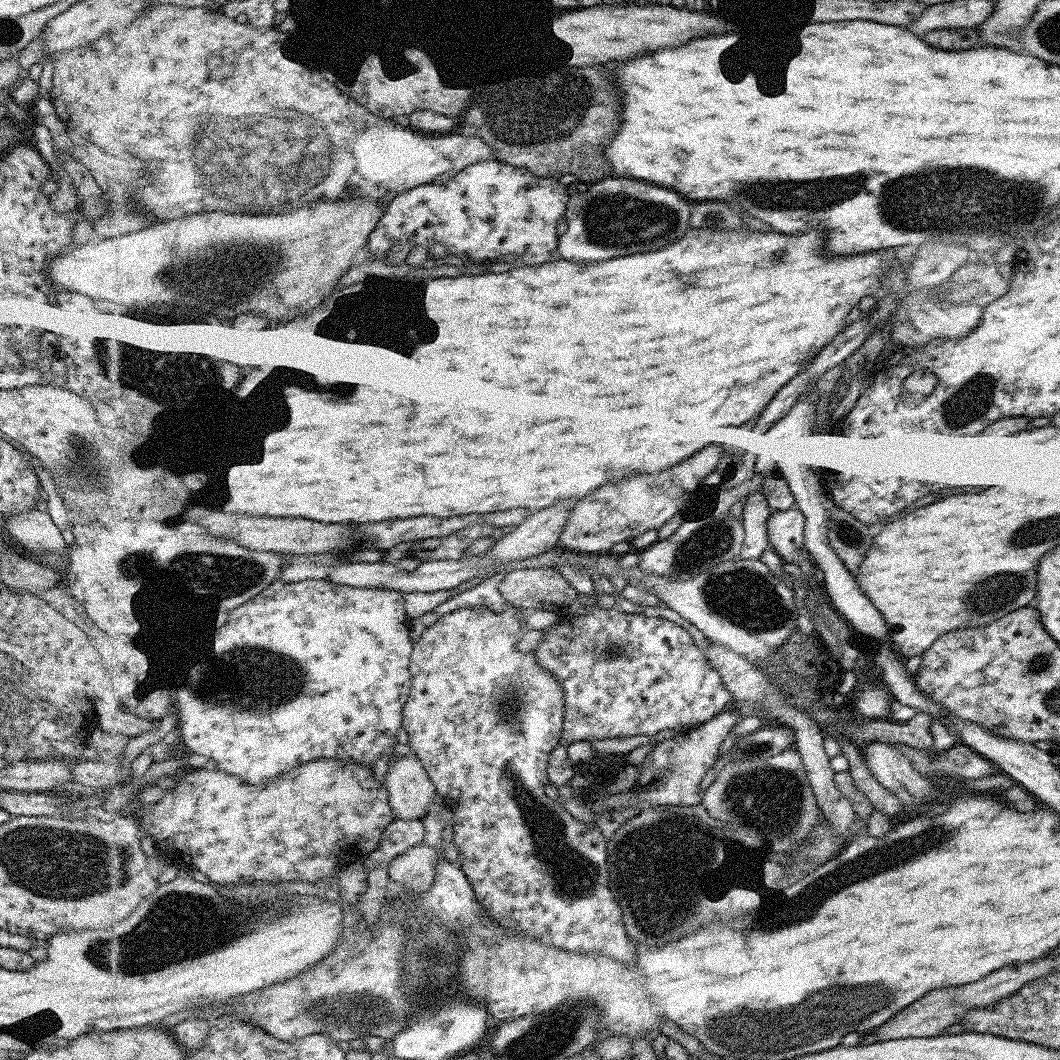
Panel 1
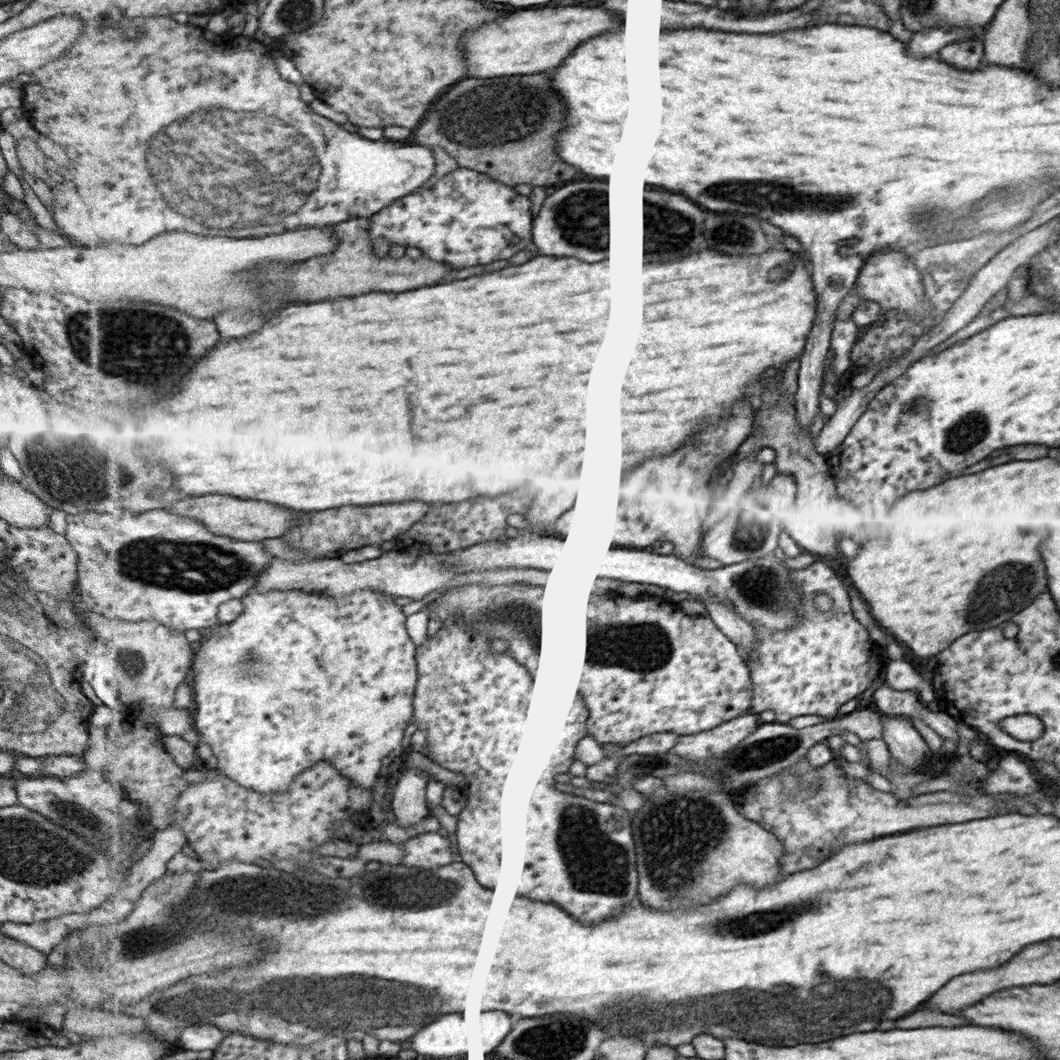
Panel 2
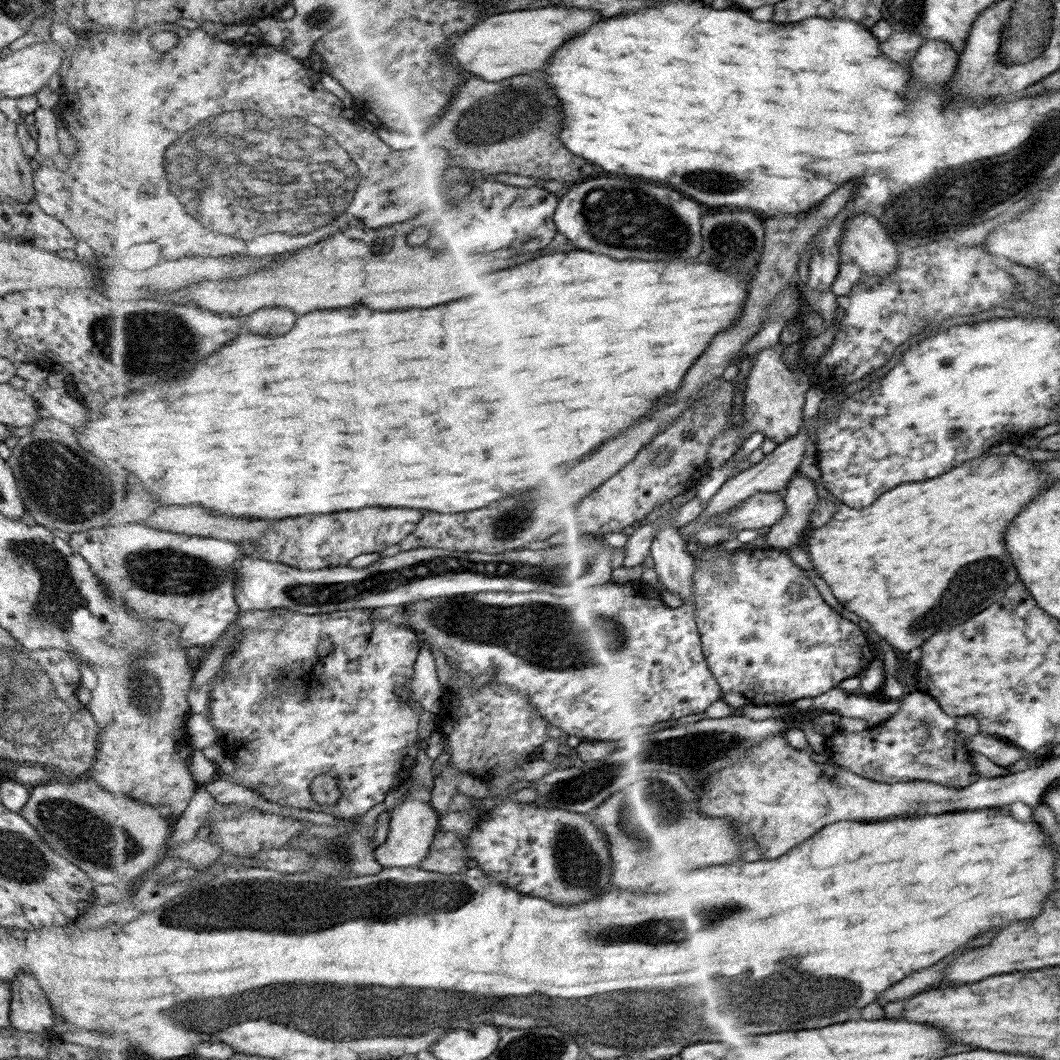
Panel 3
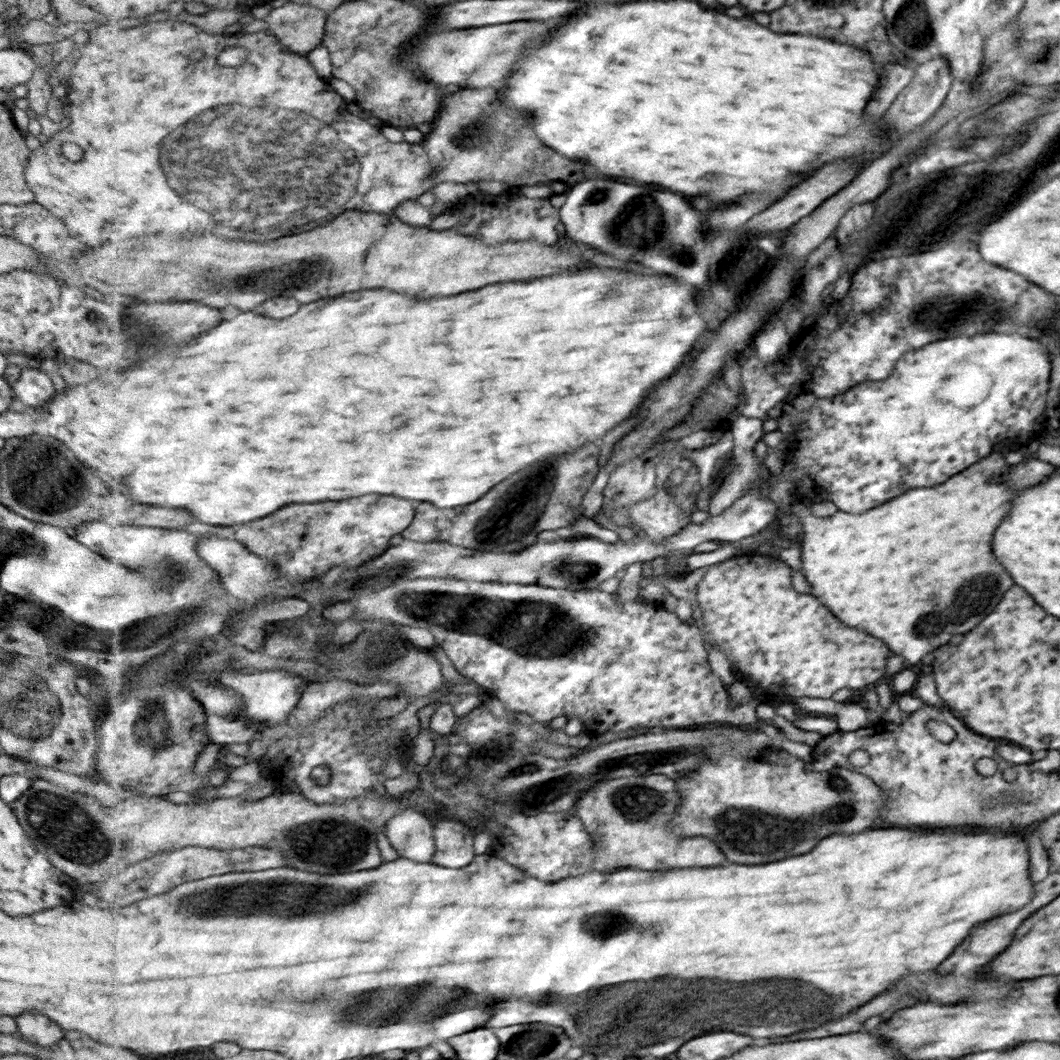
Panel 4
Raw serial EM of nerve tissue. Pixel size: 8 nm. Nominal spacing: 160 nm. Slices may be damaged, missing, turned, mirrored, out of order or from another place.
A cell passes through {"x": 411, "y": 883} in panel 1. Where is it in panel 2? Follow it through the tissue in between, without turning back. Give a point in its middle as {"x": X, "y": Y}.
{"x": 433, "y": 851}

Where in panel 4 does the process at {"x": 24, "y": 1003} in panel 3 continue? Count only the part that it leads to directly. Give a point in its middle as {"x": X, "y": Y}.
{"x": 43, "y": 1032}

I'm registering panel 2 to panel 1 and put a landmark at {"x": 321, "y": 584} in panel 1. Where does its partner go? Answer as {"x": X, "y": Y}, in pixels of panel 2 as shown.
{"x": 321, "y": 573}

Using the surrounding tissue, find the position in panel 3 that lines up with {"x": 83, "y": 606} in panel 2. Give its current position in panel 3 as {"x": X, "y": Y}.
{"x": 89, "y": 614}

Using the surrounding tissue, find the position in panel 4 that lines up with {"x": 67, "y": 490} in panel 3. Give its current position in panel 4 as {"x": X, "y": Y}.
{"x": 64, "y": 483}

